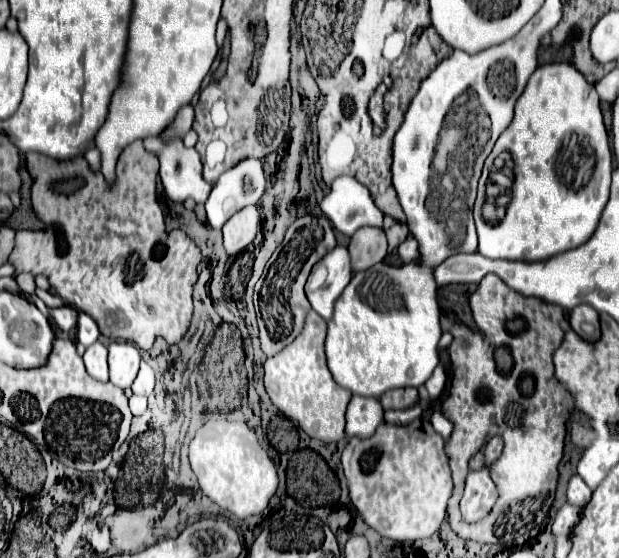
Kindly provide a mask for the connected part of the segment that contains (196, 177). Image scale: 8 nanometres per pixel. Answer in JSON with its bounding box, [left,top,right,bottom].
[145,136,211,204]

